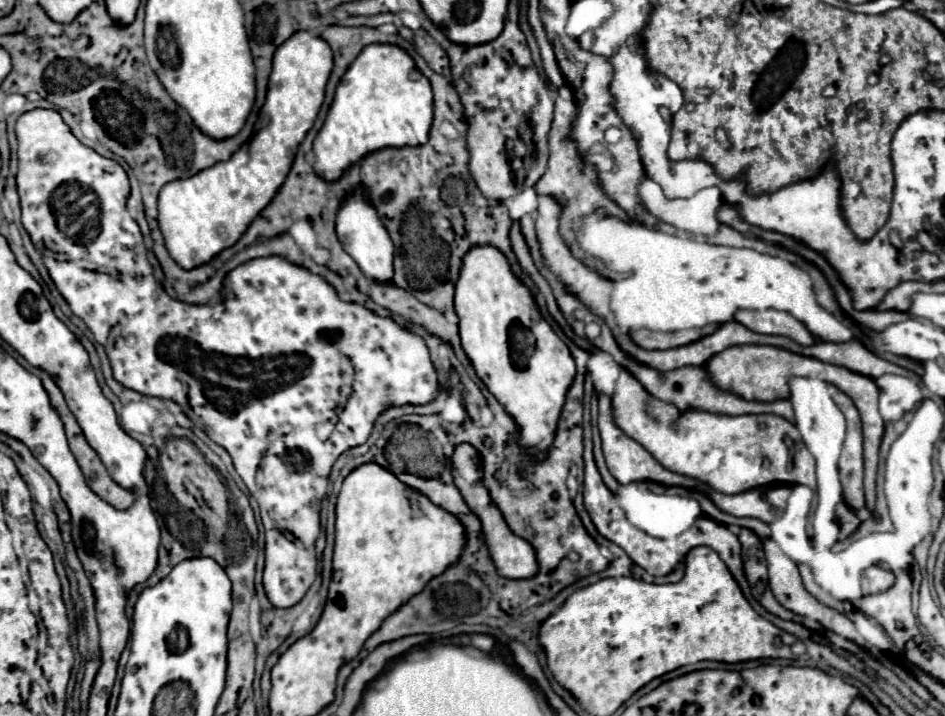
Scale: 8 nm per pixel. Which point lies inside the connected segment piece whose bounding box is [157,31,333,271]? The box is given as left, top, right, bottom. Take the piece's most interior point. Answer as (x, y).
(199, 217)

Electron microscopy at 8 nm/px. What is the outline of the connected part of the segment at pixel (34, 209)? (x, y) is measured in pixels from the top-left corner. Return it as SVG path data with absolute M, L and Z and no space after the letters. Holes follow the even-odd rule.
M33 109L23 113L17 123L15 123L15 133L17 133L17 141L19 141L19 171L17 171L17 189L21 195L21 209L23 209L23 217L21 223L27 229L27 233L31 235L33 245L41 251L45 267L49 269L51 279L55 281L59 293L65 297L65 301L69 303L71 311L81 317L85 321L85 325L91 329L93 337L97 343L101 343L109 355L111 367L113 367L113 377L127 389L133 389L141 395L147 397L159 397L159 399L171 399L175 401L195 425L203 425L205 433L219 443L221 447L225 447L233 459L233 465L237 469L237 473L241 475L241 479L245 481L247 489L255 495L255 499L259 501L259 509L261 509L261 519L265 525L265 571L263 571L263 585L267 591L269 601L275 607L293 607L295 603L299 603L303 599L303 595L307 593L307 589L311 587L311 583L315 581L315 539L321 533L319 527L319 511L321 511L321 501L325 497L327 491L327 481L329 481L329 473L333 463L337 461L337 457L367 441L375 419L379 417L379 413L383 413L383 409L387 409L385 405L423 405L429 403L431 399L435 399L437 395L437 373L435 367L429 359L429 349L425 345L425 341L405 329L401 329L393 319L385 319L379 317L375 313L371 313L369 309L365 309L363 305L357 303L345 303L339 299L339 295L333 291L333 287L319 275L309 273L305 267L297 267L281 257L261 257L261 259L253 259L249 263L239 265L237 269L233 269L227 279L225 279L225 289L227 289L227 299L217 301L217 303L209 303L209 305L187 305L181 301L171 299L163 287L153 279L153 269L147 261L147 249L143 243L143 235L139 231L137 221L129 215L127 211L127 197L129 197L129 177L125 173L125 169L107 157L101 157L97 151L93 151L91 147L85 147L73 133L71 129L63 123L61 115L53 109ZM79 201L79 211L81 207L89 207L91 205L91 225L79 225L79 229L75 231L75 221L77 217L73 217L71 205ZM75 261L91 261L99 267L113 267L119 273L117 275L107 275L107 273L99 273L99 271L91 271L91 269L83 269L77 267ZM341 357L347 357L347 361L353 365L353 373L359 377L359 385L355 391L351 391L351 397L347 399L343 409L339 407L339 387L341 387Z

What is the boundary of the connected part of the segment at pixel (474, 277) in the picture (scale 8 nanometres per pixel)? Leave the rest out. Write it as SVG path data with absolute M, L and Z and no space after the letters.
M473 247L465 255L455 287L455 313L459 315L463 351L469 357L477 377L487 385L487 389L503 405L505 413L509 413L509 417L515 421L521 447L527 453L533 453L537 461L541 461L541 457L545 457L545 449L549 449L549 445L553 443L553 433L557 431L557 421L565 403L565 395L575 377L575 361L567 345L553 333L549 323L541 319L531 291L513 275L505 255L495 247Z

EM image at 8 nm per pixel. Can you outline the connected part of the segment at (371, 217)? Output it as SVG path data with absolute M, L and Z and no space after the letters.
M353 193L337 213L337 235L343 249L355 259L361 273L369 281L391 281L393 279L393 241L383 227L377 211L363 199L361 193Z

